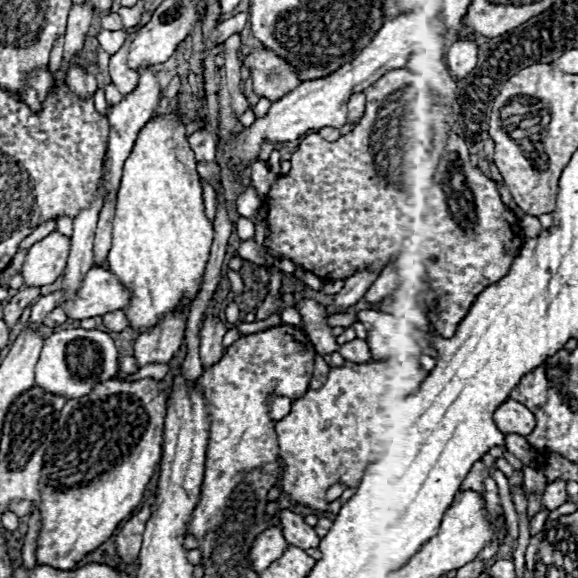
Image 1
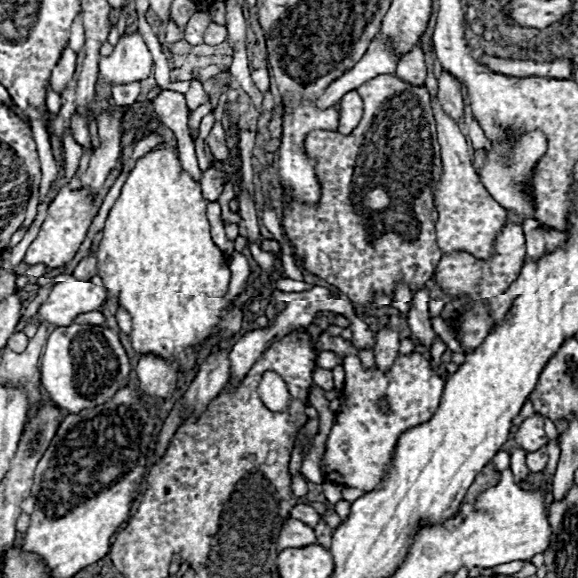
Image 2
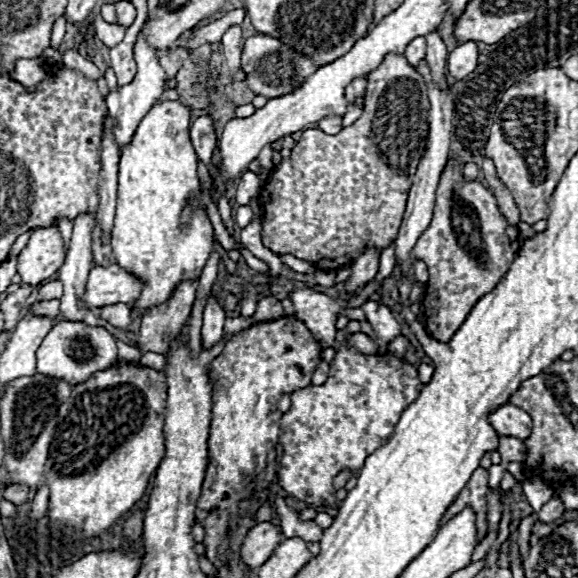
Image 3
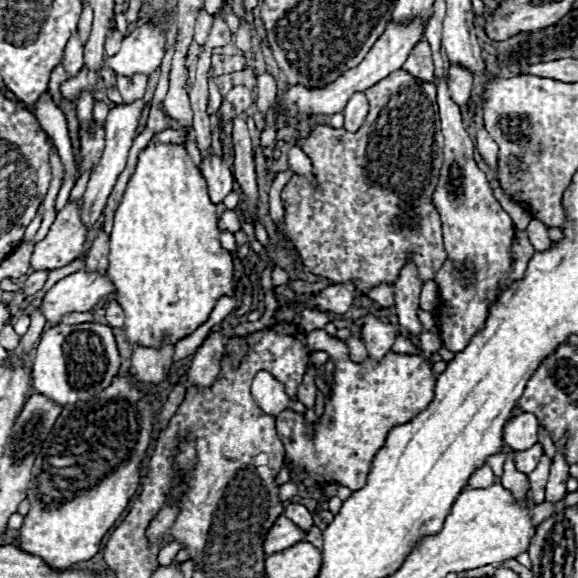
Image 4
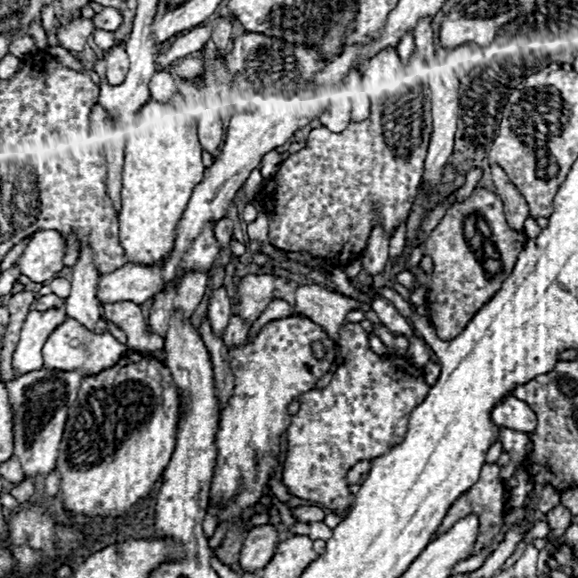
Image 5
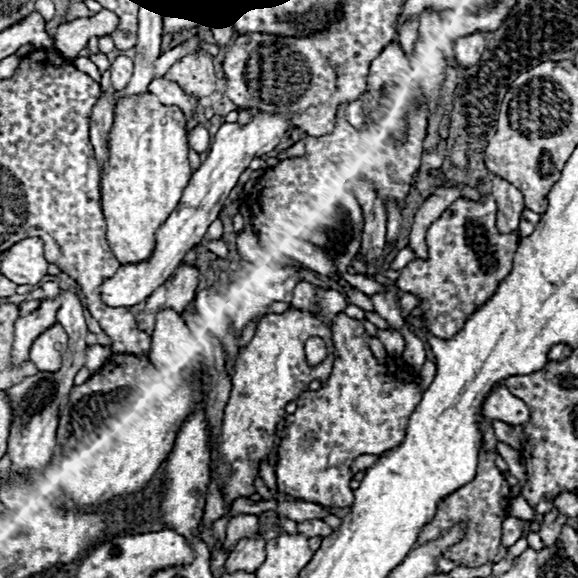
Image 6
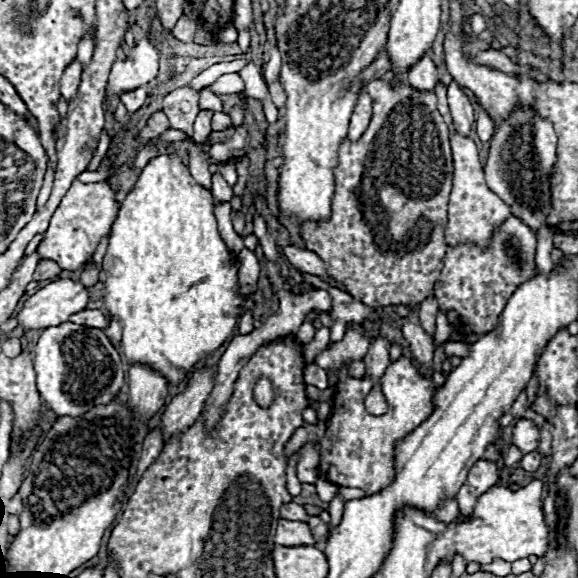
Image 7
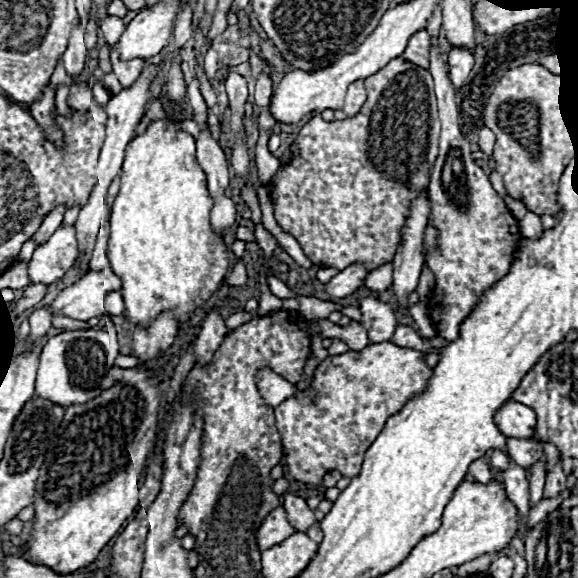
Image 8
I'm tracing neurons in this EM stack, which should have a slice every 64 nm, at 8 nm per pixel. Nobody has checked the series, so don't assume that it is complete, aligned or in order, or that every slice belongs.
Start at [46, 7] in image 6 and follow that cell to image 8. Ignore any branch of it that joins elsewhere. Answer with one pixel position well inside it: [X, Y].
[59, 78]

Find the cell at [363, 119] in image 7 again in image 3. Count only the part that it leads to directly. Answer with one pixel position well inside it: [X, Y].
[355, 94]

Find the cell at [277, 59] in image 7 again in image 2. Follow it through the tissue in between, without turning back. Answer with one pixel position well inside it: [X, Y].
[261, 77]

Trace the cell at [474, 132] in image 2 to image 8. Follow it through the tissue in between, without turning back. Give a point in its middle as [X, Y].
[487, 141]

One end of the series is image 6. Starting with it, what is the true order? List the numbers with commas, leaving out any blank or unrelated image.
6, 5, 3, 1, 8, 4, 2, 7

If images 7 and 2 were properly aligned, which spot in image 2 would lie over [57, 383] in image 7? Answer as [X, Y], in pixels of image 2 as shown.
[65, 383]

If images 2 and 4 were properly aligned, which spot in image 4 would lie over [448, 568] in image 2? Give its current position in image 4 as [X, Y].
[440, 568]

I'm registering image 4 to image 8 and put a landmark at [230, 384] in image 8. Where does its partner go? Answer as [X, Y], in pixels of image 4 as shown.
[231, 393]

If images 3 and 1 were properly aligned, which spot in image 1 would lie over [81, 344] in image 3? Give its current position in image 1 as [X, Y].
[80, 351]

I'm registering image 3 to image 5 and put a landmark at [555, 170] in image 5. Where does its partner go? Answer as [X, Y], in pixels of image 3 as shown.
[548, 172]

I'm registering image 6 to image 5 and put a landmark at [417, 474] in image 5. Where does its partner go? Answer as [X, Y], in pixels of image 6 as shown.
[414, 472]

